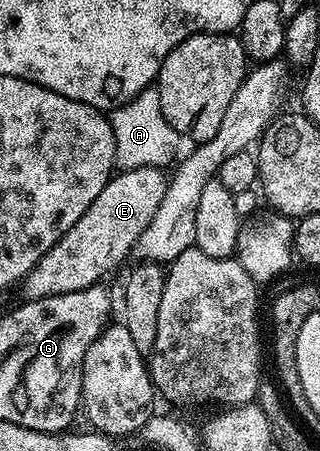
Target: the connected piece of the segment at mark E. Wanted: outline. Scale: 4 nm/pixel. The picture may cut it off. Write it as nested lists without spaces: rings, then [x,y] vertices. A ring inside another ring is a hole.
[[[127,168],[110,177],[109,182],[96,194],[96,202],[84,210],[73,221],[74,224],[62,237],[55,239],[45,249],[46,252],[38,260],[38,265],[27,271],[25,280],[20,285],[20,291],[26,300],[39,300],[65,292],[75,292],[85,288],[93,288],[109,274],[113,268],[118,268],[126,260],[126,255],[135,251],[135,244],[144,232],[145,228],[152,222],[153,215],[160,207],[164,199],[168,176],[161,168]]]

